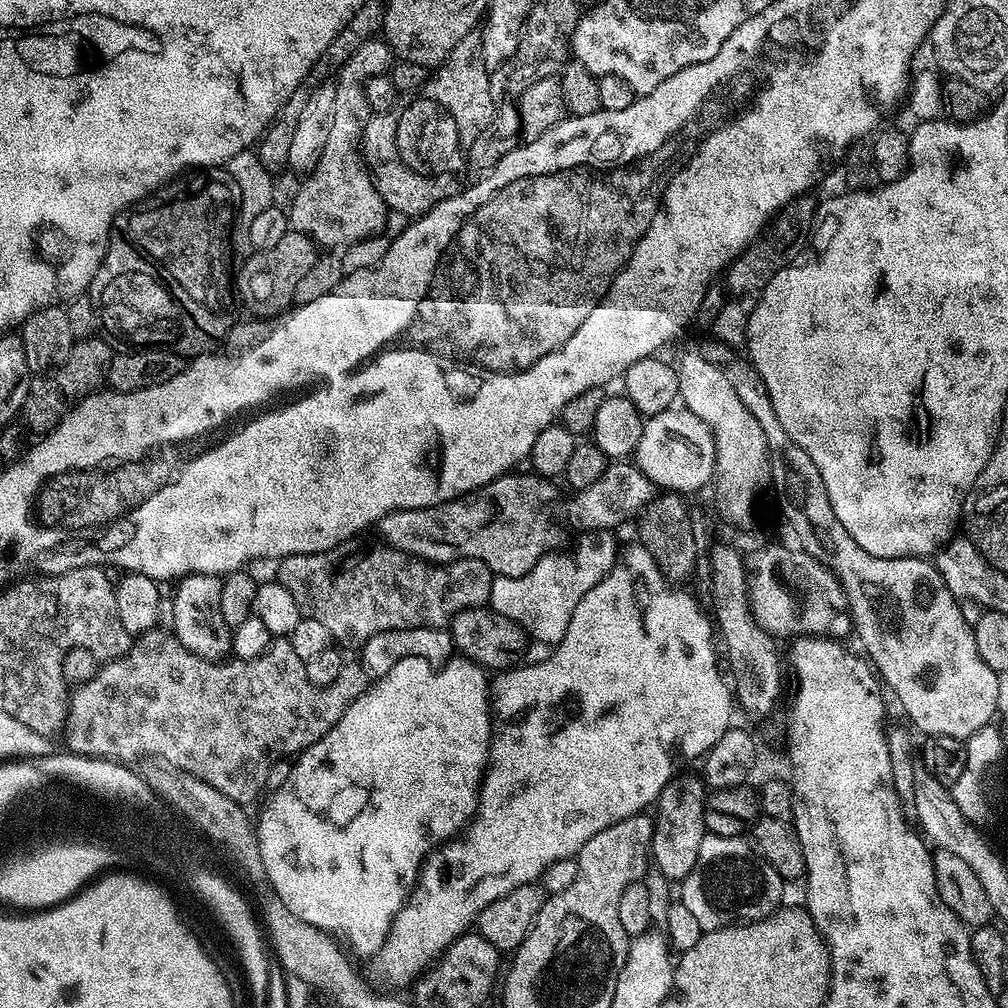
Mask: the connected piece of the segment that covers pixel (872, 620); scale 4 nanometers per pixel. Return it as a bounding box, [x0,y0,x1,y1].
[802,486,1000,740]

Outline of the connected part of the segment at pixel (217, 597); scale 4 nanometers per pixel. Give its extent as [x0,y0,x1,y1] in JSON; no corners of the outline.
[172,576,232,661]

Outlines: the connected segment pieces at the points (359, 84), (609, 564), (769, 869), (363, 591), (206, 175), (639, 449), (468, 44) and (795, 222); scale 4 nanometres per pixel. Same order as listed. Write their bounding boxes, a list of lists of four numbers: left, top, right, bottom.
[[287,38,393,250],[488,530,618,646],[679,835,786,932],[278,538,467,649],[104,170,238,358],[634,406,712,494],[424,34,494,146],[726,196,817,298]]

